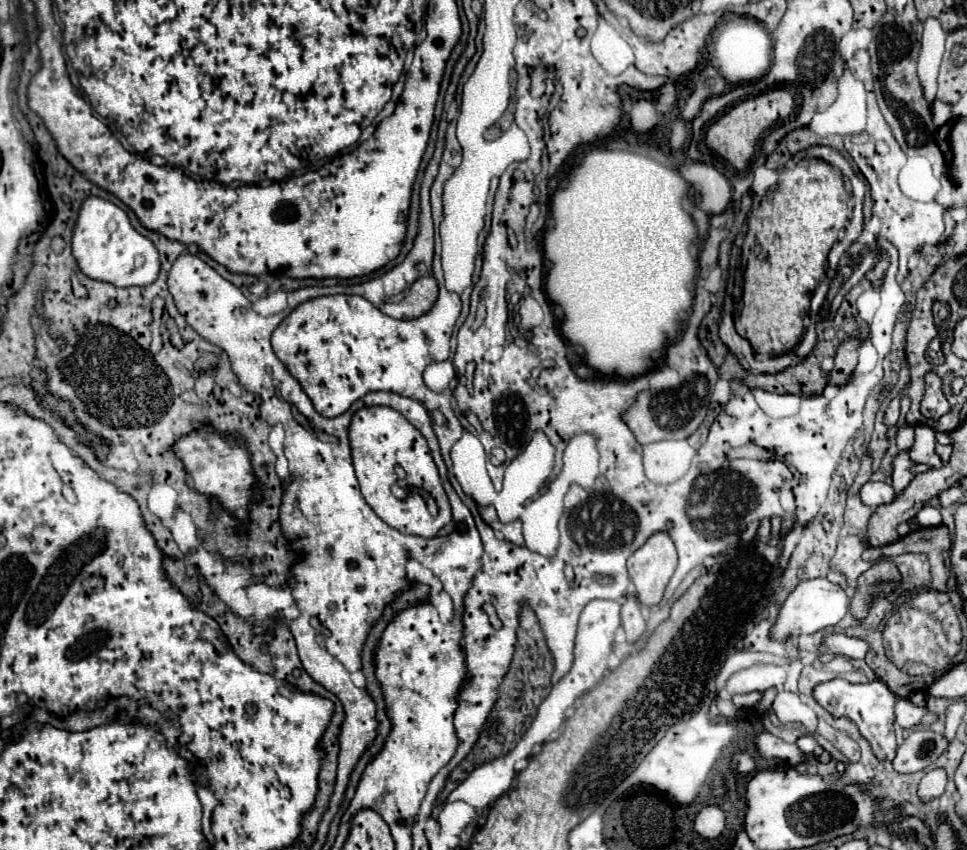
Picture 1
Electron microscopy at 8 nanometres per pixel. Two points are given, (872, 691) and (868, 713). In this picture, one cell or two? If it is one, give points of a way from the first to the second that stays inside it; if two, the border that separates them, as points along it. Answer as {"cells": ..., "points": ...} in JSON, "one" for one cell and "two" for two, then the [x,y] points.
{"cells":"one","points":[[867,702]]}

